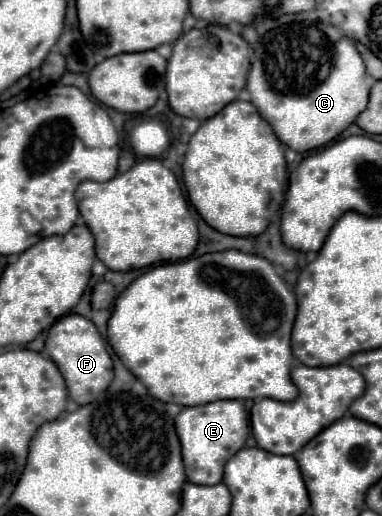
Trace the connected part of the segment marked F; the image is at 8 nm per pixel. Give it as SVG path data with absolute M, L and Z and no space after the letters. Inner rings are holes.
M65 315L61 317L51 329L45 339L45 351L51 355L51 359L57 363L59 371L63 373L67 381L67 389L73 401L79 405L87 405L103 393L111 379L113 379L113 361L105 349L105 341L99 335L93 321L81 317L81 315Z

